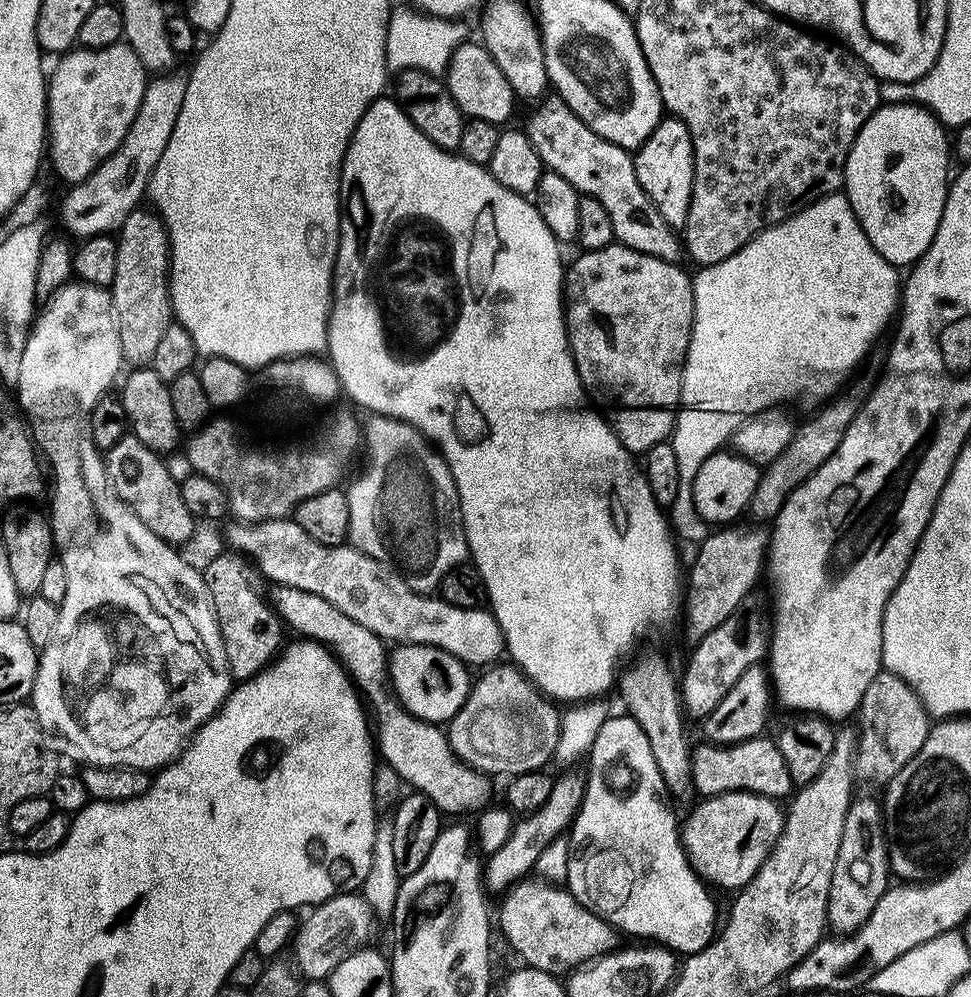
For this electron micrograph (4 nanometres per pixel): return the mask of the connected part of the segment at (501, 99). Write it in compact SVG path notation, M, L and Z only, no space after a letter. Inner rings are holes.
M467 40L453 52L444 81L449 94L467 119L481 119L500 126L508 122L506 120L514 110L516 97L494 58L481 43L475 42Z

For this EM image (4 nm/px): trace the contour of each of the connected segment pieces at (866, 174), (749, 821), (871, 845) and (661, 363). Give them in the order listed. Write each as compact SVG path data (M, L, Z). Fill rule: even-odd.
M911 102L885 103L877 108L852 144L844 167L843 195L848 197L866 238L870 238L870 246L874 246L874 250L878 250L878 254L882 254L886 262L896 265L897 269L904 270L915 264L922 254L926 254L930 242L934 242L950 187L948 160L950 136L945 125L936 119L933 112Z
M750 792L723 793L721 796L701 799L699 803L701 804L685 820L683 817L682 827L679 829L680 841L693 870L709 885L717 884L720 888L732 888L731 890L745 888L754 874L758 874L771 854L772 847L784 832L785 813L775 799Z
M857 795L846 814L846 826L842 826L842 842L838 842L838 859L834 861L834 874L830 878L828 895L827 927L836 934L851 934L870 918L878 898L890 887L890 869L888 866L888 841L884 835L884 810L879 799L872 796Z
M613 242L605 248L599 248L593 252L584 250L579 254L581 256L573 264L567 265L562 285L564 325L568 327L568 347L572 349L572 361L576 363L576 369L580 375L580 385L584 387L587 399L602 413L604 421L612 427L612 433L618 438L618 442L622 442L622 446L630 453L643 454L650 450L650 446L658 446L658 442L668 440L671 437L672 427L676 424L676 413L680 410L680 391L684 381L684 359L688 357L688 347L694 326L693 277L687 276L680 269L679 263L671 264L663 260L661 256L642 254L619 242Z

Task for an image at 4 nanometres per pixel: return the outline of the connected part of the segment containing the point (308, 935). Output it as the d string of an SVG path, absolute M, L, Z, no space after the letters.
M344 890L329 900L315 905L308 917L299 921L295 937L290 945L294 967L305 981L327 981L328 975L350 954L365 947L376 928L378 913L364 898L352 890Z

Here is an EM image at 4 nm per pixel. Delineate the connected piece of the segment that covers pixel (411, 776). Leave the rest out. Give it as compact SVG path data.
M277 584L271 590L271 603L285 625L291 631L293 628L297 637L316 640L329 648L339 667L351 676L359 695L370 709L374 736L378 741L378 752L383 763L393 767L409 789L430 798L430 802L434 802L441 813L479 813L489 803L489 777L460 763L448 745L443 727L435 728L430 721L419 720L419 715L407 712L396 699L390 687L390 679L388 680L390 652L381 636L374 634L374 630L366 630L366 626L354 622L354 618L349 618L347 614L342 614L342 610L334 606L334 602L326 602L326 598L318 594L292 588L288 584Z

